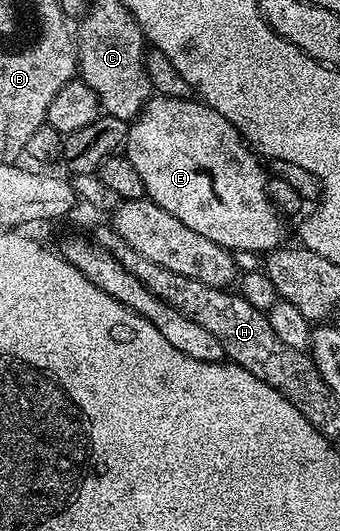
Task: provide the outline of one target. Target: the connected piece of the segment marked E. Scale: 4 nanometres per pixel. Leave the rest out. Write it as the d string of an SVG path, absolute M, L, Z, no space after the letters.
M153 96L149 98L148 103L144 105L140 112L140 117L129 125L128 134L124 138L122 153L125 158L130 160L134 172L138 172L138 180L142 180L145 195L154 204L158 204L158 208L170 212L170 216L174 216L177 220L182 220L182 224L186 224L186 228L198 232L198 236L206 236L206 240L214 240L214 244L218 244L229 252L241 250L242 252L252 252L257 256L264 256L267 255L269 250L281 248L282 240L280 240L280 237L284 234L283 228L280 227L282 215L276 210L274 203L269 198L268 182L270 178L265 169L260 168L261 159L254 156L248 143L238 132L238 128L234 128L234 124L230 124L230 120L226 120L226 116L218 116L218 112L214 112L214 108L210 108L205 102L193 100L191 97L165 98Z

